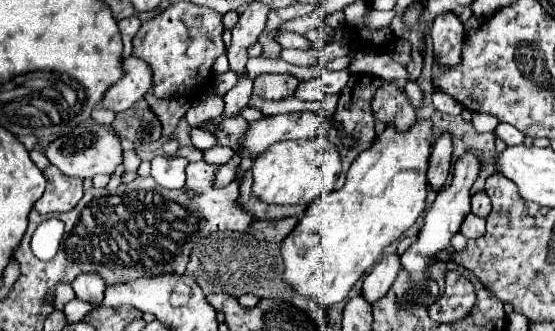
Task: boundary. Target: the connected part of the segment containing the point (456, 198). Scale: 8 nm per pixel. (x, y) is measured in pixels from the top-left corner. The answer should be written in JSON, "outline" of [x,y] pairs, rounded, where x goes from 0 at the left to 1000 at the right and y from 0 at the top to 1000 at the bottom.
{"outline":[[[843,462],[836,468],[832,480],[825,480],[822,505],[818,505],[818,535],[814,535],[814,553],[789,583],[782,619],[771,631],[768,656],[764,656],[764,680],[757,686],[753,698],[753,722],[750,734],[742,734],[724,770],[721,770],[721,795],[724,795],[724,813],[739,831],[739,873],[732,879],[732,891],[724,897],[724,909],[717,909],[717,927],[728,934],[728,921],[735,915],[753,915],[760,903],[760,891],[778,891],[786,897],[789,891],[789,855],[775,855],[775,849],[764,849],[764,825],[768,813],[789,789],[789,770],[796,758],[804,758],[811,746],[811,722],[814,710],[822,710],[829,698],[829,680],[832,668],[840,662],[840,650],[847,644],[847,565],[854,553],[854,541],[861,535],[861,517],[865,517],[865,498],[861,498],[861,474]]]}

